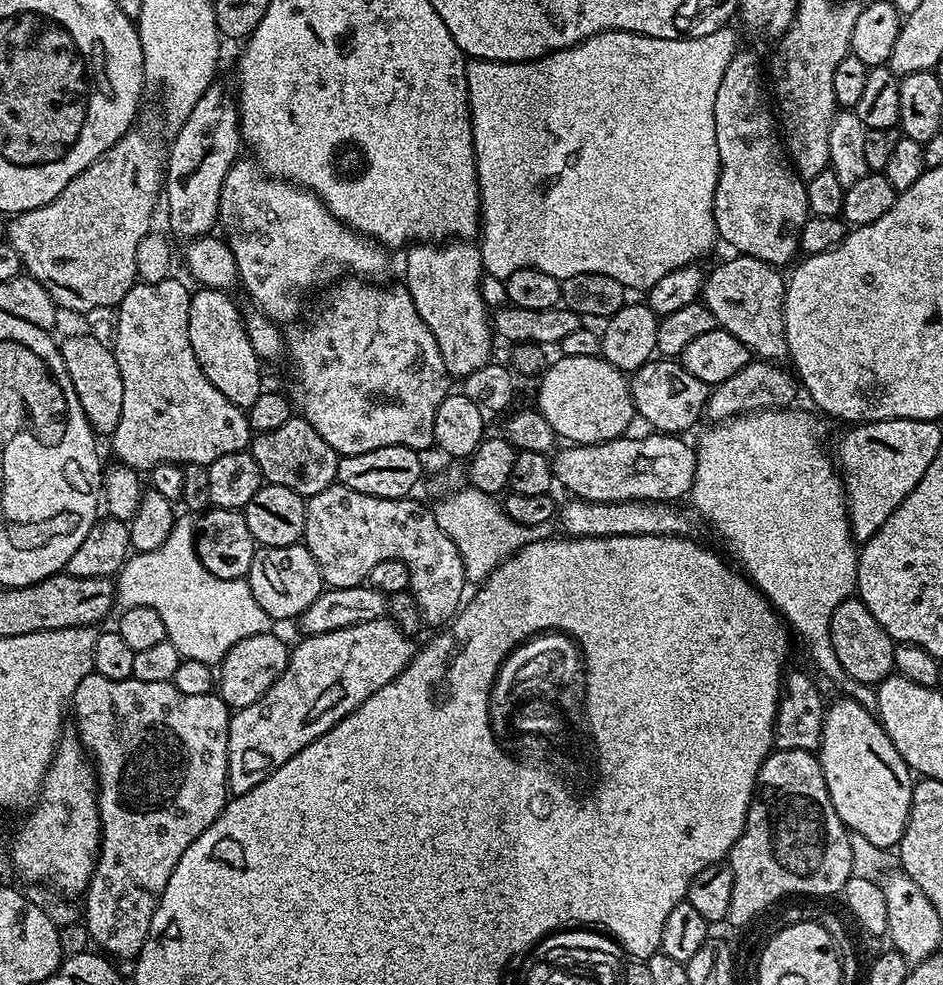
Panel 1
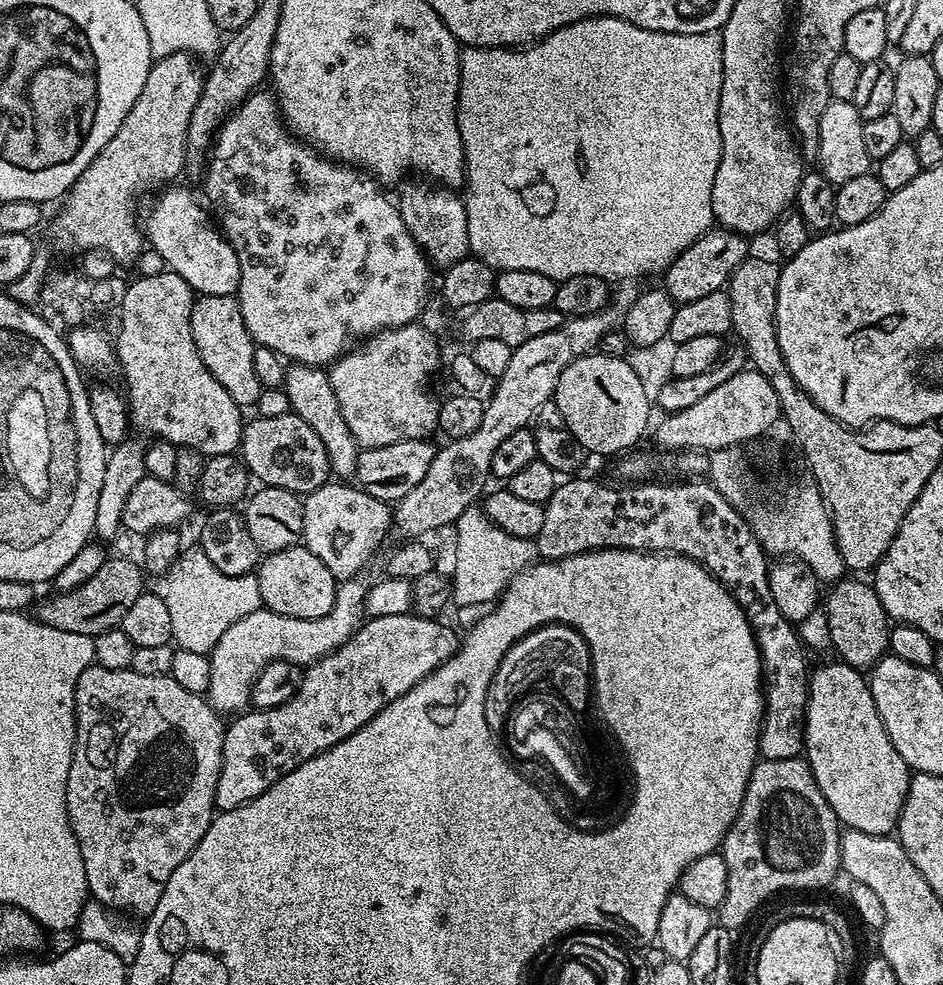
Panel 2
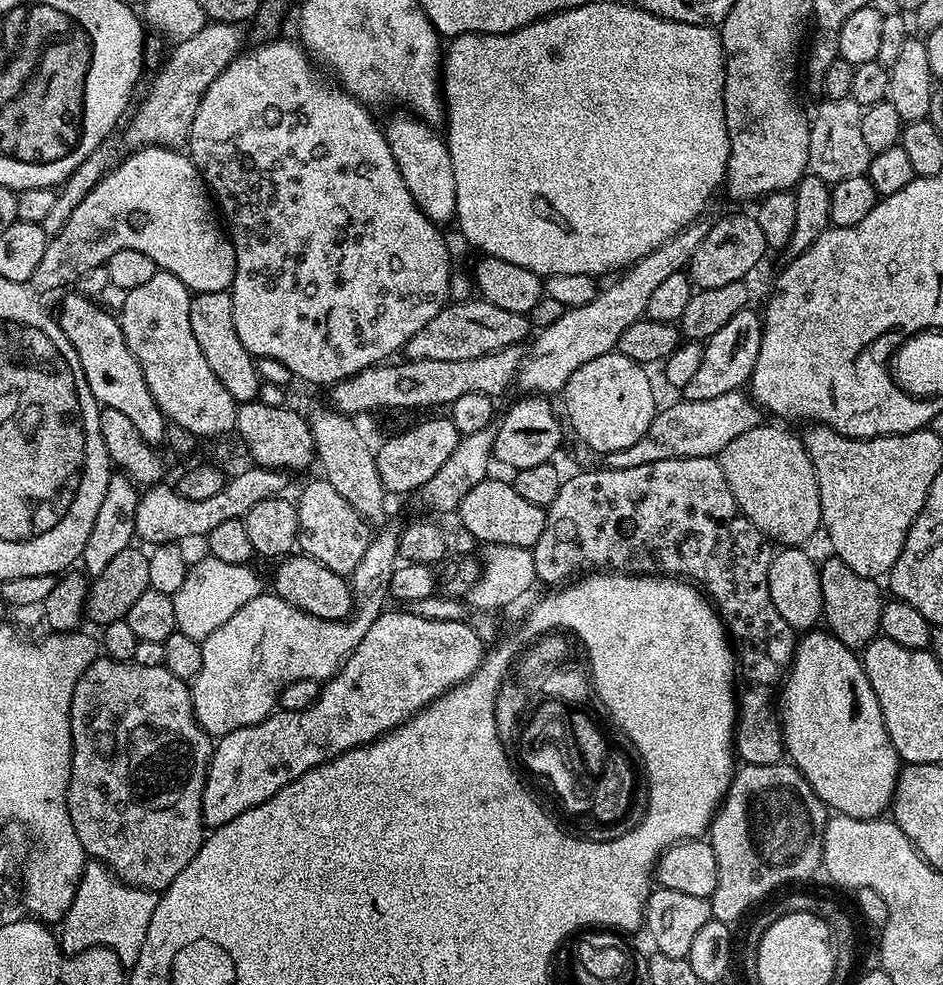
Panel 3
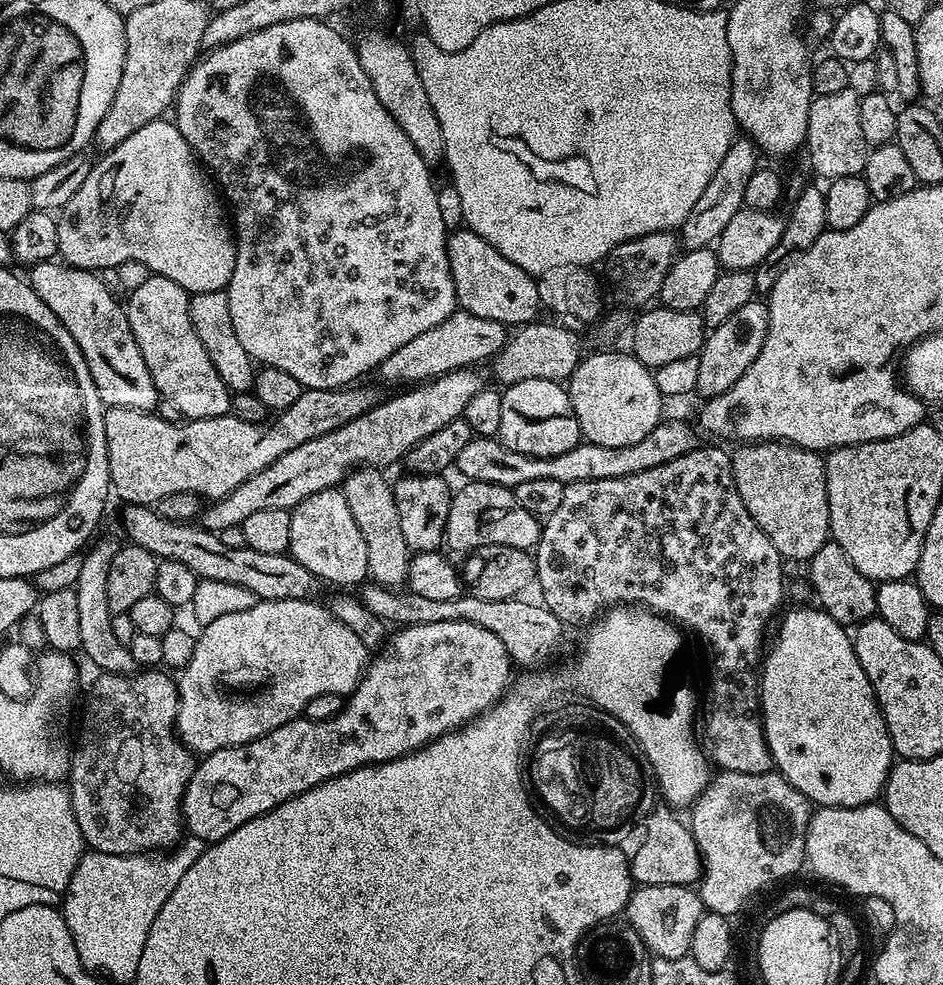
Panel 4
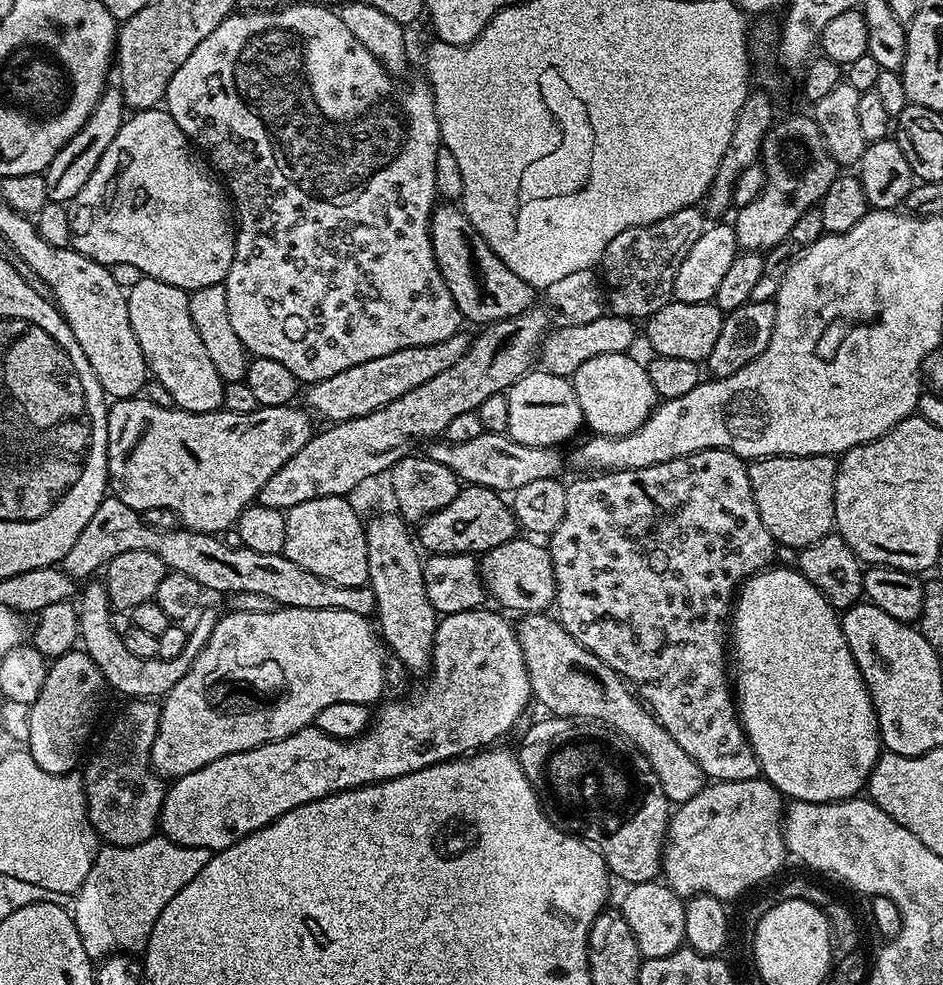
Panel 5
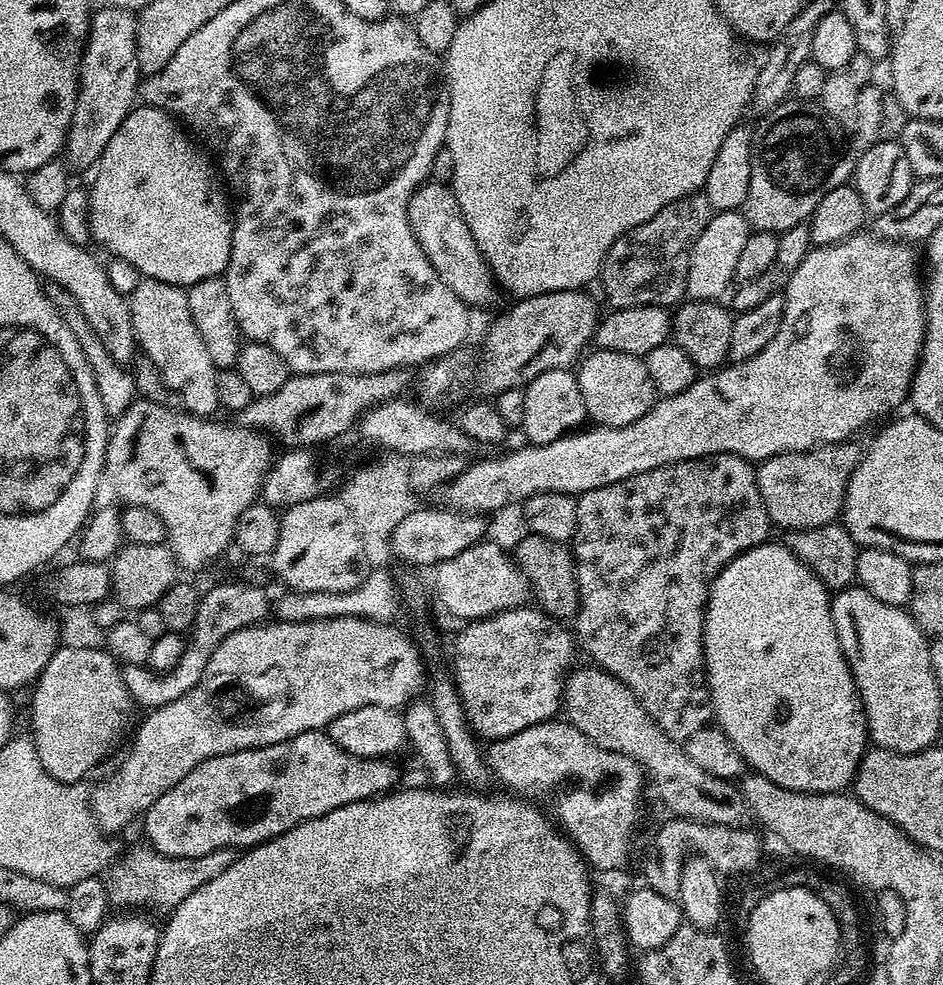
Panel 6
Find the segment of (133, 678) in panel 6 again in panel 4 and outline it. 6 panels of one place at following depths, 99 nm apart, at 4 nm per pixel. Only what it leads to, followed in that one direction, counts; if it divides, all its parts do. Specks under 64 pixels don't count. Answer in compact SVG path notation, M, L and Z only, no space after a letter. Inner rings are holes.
M98 540L83 555L82 570L78 573L78 582L75 587L78 594L78 622L82 625L82 642L79 651L85 652L89 662L97 664L101 673L132 674L137 671L136 663L134 658L130 658L128 645L118 642L118 637L114 634L112 625L114 614L110 610L110 601L106 598L106 581L110 579L110 562L114 562L114 554L118 554L122 544L121 541L116 540Z

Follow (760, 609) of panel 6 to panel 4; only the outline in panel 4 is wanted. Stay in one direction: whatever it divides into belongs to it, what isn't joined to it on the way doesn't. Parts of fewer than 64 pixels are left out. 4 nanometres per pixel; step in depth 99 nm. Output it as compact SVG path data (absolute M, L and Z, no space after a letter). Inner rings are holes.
M811 607L792 608L788 613L785 611L779 617L774 639L762 661L760 669L760 715L764 718L764 737L768 743L768 752L772 755L775 771L784 776L786 782L790 782L790 786L794 786L794 790L801 792L813 805L822 808L857 808L863 804L873 803L883 793L884 784L888 780L888 771L892 769L894 763L892 739L888 733L884 715L880 713L880 708L876 705L876 695L870 686L870 678L866 678L866 670L862 670L862 662L858 662L858 654L852 645L849 629L843 624L834 622L834 618L830 618L830 614L826 614L823 608Z

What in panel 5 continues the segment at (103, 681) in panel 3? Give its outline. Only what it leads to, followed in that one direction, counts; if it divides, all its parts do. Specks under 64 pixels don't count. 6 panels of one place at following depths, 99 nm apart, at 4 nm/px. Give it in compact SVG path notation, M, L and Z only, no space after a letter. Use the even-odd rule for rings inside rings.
M129 699L112 720L100 749L82 768L89 820L105 845L130 847L157 835L166 784L152 771L152 747L160 725L159 703Z

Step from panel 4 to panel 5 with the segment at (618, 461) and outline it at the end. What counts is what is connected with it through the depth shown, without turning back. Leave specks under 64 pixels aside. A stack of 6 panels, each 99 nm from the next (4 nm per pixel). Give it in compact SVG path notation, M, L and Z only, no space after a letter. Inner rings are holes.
M483 432L478 434L478 438L470 438L470 442L436 443L440 442L429 443L429 448L426 448L426 454L434 462L450 466L450 470L454 470L456 477L465 485L489 488L501 494L517 492L530 482L538 482L538 478L559 477L564 468L564 456L559 447L522 446L522 442L514 442L507 434Z

